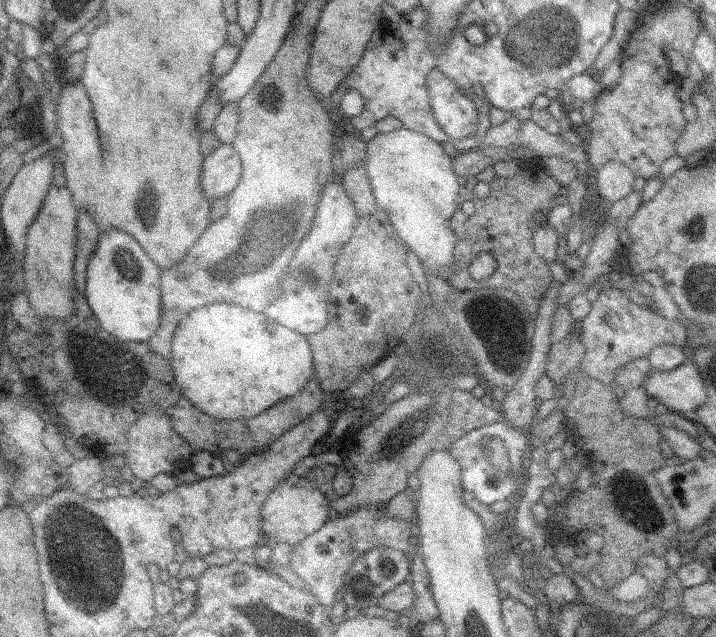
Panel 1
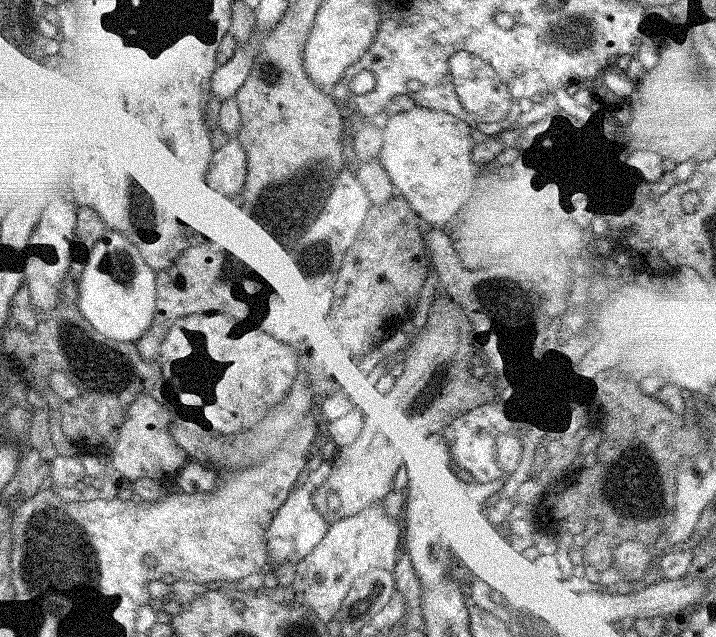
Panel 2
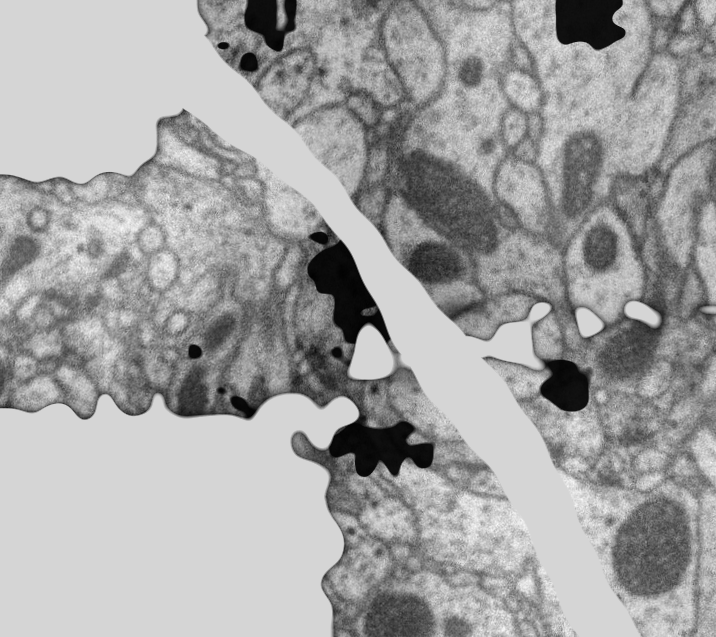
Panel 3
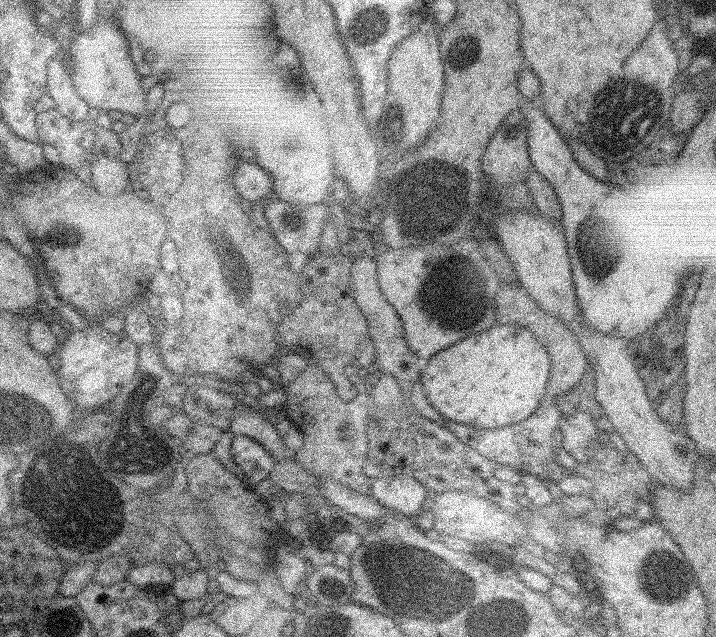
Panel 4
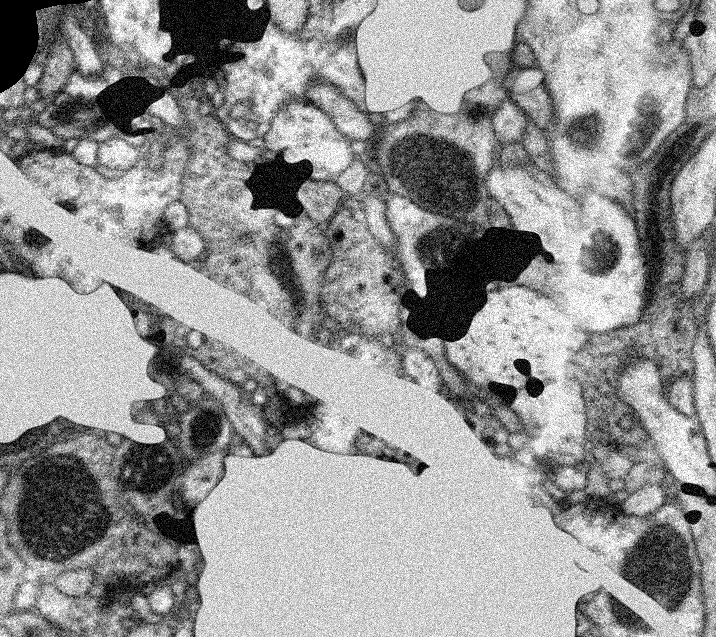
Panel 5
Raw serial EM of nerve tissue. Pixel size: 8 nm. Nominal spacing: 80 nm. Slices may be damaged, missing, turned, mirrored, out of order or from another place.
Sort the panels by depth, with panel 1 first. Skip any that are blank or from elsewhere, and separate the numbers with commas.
1, 2, 3, 5, 4

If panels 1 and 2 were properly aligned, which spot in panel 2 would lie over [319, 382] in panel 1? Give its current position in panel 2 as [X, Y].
[305, 389]

